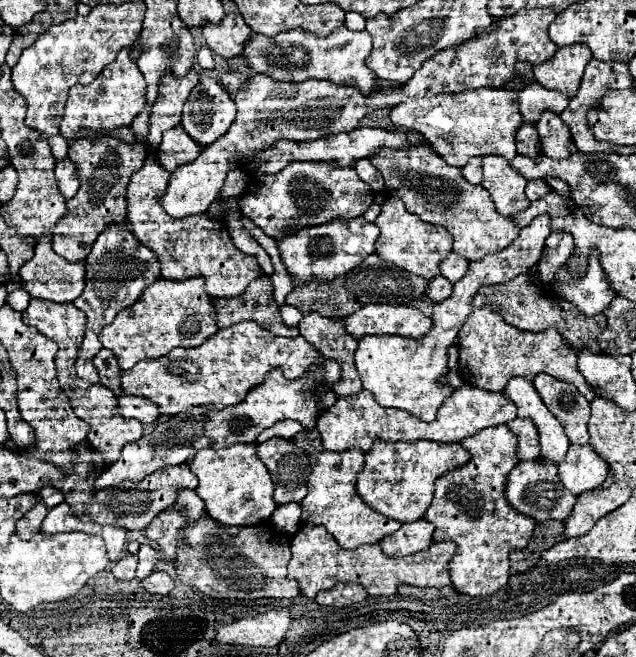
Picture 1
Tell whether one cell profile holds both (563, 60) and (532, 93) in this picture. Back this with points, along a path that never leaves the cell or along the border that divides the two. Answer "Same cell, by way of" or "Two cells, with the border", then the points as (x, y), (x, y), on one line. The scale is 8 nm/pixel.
Two cells, with the border (535, 81), (545, 88), (564, 92), (570, 98)

